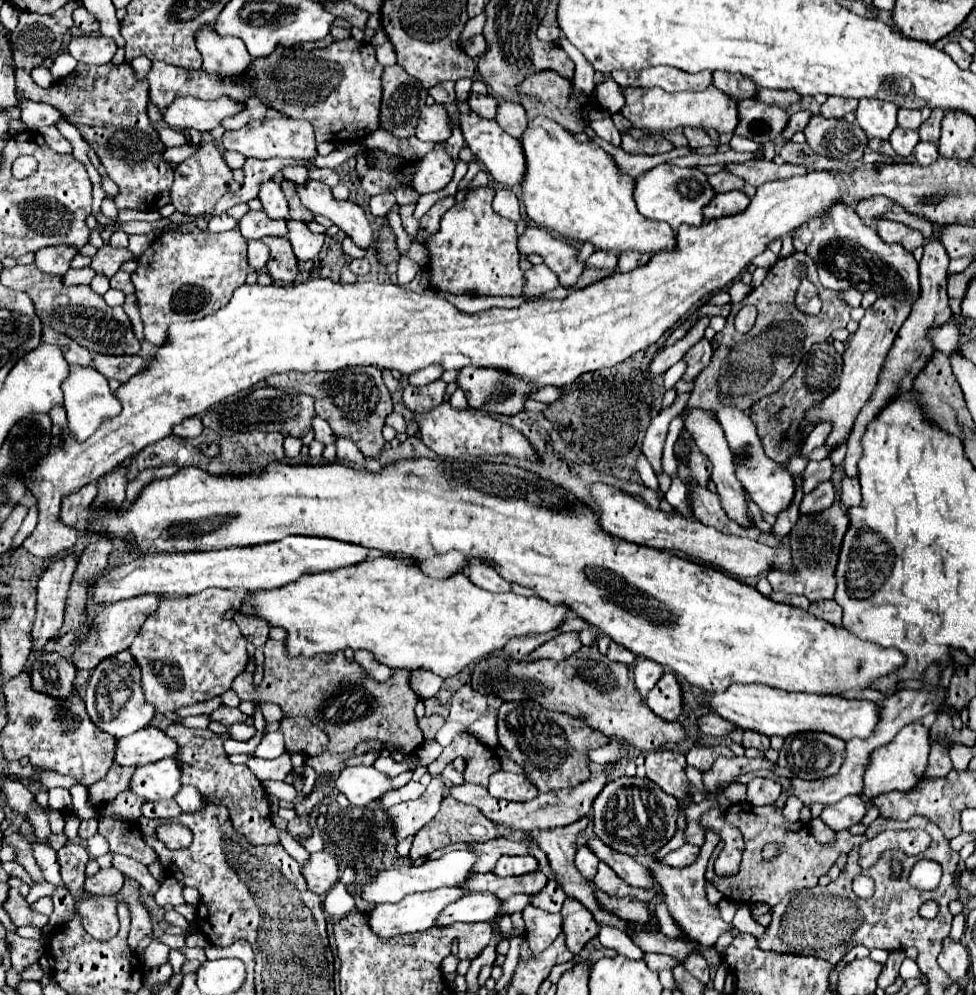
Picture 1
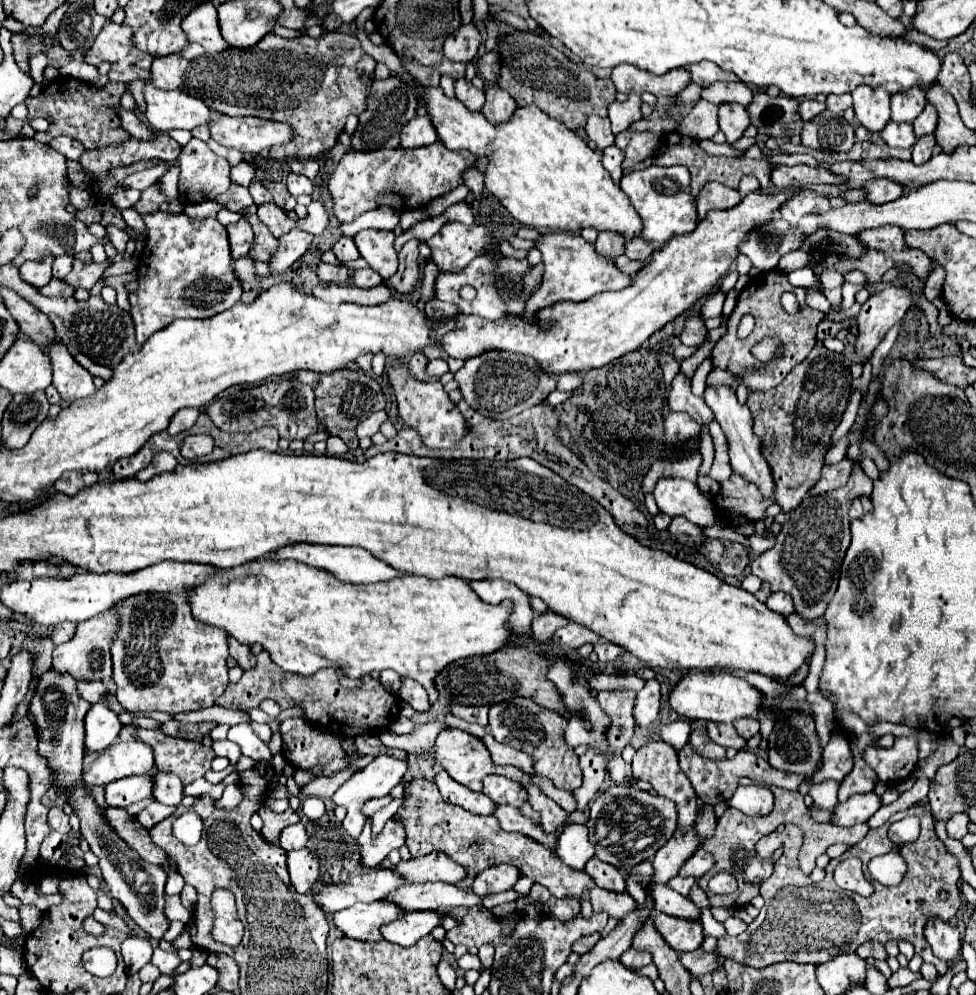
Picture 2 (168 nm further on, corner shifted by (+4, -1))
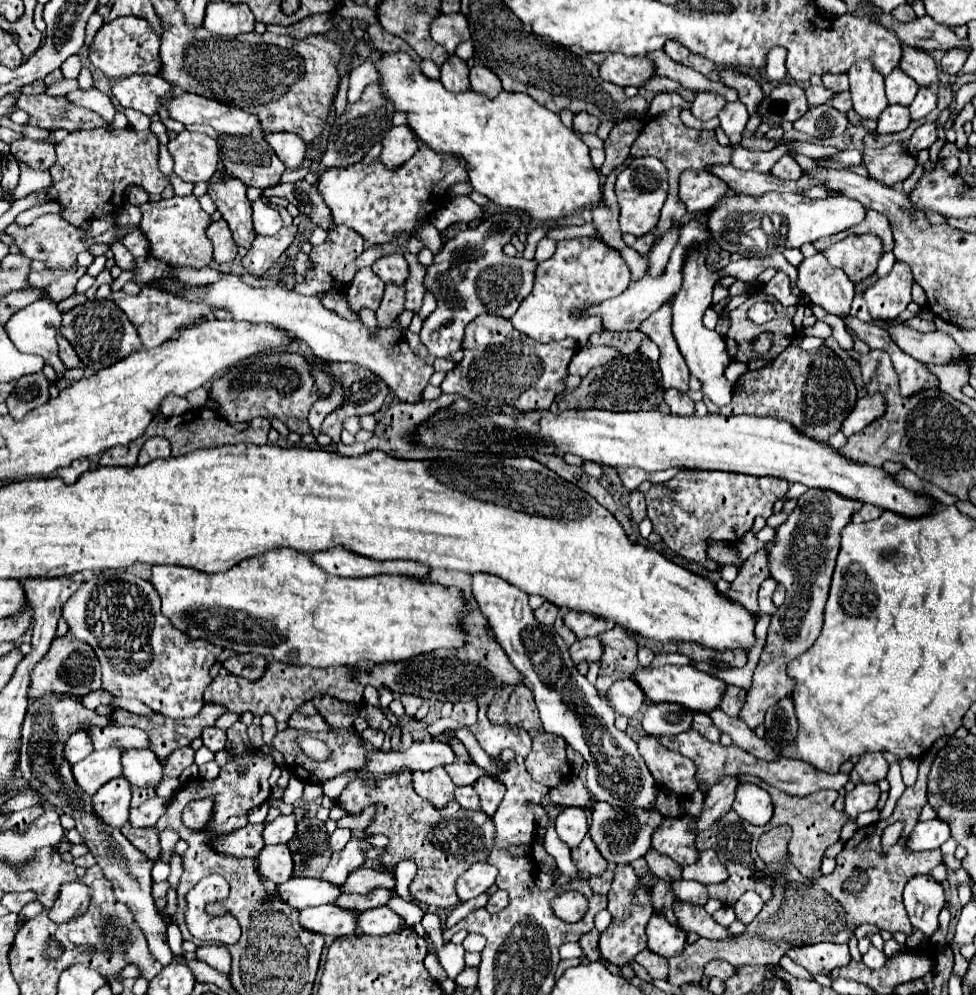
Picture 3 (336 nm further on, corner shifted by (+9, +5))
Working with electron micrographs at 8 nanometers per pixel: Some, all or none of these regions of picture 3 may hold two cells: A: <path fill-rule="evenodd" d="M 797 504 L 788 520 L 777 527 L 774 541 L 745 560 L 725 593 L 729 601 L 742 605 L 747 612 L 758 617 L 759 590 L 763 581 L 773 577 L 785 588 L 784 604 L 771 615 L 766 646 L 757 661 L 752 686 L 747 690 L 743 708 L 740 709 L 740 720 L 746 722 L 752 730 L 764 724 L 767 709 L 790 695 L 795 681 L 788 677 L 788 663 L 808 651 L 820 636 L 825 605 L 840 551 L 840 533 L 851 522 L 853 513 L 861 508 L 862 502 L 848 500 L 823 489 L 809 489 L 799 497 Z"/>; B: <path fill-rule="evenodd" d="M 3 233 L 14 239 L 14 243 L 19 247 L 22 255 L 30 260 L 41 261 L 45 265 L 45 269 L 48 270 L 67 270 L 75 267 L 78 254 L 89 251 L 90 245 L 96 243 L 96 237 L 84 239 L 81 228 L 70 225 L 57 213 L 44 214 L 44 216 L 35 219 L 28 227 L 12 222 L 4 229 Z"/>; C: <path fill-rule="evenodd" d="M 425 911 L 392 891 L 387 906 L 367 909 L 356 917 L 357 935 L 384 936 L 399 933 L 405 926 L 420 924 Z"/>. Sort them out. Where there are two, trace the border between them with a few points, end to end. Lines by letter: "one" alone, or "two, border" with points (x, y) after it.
A: two, border (766, 547), (765, 555), (771, 576)
B: one
C: two, border (386, 906), (391, 908), (403, 920), (405, 925)

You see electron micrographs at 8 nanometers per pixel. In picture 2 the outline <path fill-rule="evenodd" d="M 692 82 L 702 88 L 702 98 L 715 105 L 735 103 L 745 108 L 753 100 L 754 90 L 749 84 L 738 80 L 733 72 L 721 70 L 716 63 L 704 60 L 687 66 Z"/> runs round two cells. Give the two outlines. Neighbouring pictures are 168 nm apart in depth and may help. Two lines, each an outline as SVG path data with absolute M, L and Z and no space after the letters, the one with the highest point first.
M707 60L687 66L686 69L691 74L692 82L700 85L701 88L716 82L736 82L737 80L733 72L721 70L716 63Z
M736 80L736 82L716 82L702 88L702 98L715 105L721 103L735 103L745 108L753 100L754 90L749 84Z

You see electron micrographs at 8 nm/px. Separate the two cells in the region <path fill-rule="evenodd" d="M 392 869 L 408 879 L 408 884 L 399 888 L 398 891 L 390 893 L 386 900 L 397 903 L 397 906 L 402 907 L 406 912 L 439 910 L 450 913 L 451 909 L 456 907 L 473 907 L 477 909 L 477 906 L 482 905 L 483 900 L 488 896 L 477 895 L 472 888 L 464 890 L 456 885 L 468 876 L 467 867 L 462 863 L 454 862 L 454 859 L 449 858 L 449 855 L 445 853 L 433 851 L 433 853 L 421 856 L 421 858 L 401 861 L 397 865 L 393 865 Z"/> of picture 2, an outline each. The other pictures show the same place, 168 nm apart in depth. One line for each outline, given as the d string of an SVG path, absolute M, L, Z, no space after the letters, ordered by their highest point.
M437 851L421 856L421 858L401 861L397 865L393 865L392 869L408 879L408 884L419 882L457 884L468 876L465 865L454 862L454 859L449 858L449 855Z
M419 882L407 884L387 896L386 900L397 903L406 912L439 910L451 912L456 907L477 909L488 895L477 895L472 888L464 890L456 883Z

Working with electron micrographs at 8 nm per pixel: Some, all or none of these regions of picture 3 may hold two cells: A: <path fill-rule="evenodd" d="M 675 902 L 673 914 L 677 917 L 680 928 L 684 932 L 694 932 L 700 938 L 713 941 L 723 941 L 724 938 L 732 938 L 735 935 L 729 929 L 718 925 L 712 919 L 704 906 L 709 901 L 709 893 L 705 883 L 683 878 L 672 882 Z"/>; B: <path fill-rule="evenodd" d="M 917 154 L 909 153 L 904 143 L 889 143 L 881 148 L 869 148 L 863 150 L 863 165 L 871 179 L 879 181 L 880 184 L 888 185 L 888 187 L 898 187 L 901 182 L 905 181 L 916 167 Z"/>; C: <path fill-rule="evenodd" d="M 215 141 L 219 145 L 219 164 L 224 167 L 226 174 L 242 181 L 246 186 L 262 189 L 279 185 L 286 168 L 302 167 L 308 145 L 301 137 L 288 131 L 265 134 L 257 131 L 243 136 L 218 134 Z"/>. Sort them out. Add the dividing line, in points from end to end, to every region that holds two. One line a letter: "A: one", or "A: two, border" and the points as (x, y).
A: two, border (675, 902), (690, 902), (702, 906)
B: one
C: two, border (263, 134), (263, 138), (286, 167)

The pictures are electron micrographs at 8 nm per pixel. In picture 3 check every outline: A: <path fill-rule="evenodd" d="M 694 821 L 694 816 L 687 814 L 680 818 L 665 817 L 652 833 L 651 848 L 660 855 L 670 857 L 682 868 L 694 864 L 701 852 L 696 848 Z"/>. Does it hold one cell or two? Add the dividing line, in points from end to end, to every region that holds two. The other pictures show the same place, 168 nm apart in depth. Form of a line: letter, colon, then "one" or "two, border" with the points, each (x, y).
A: one

